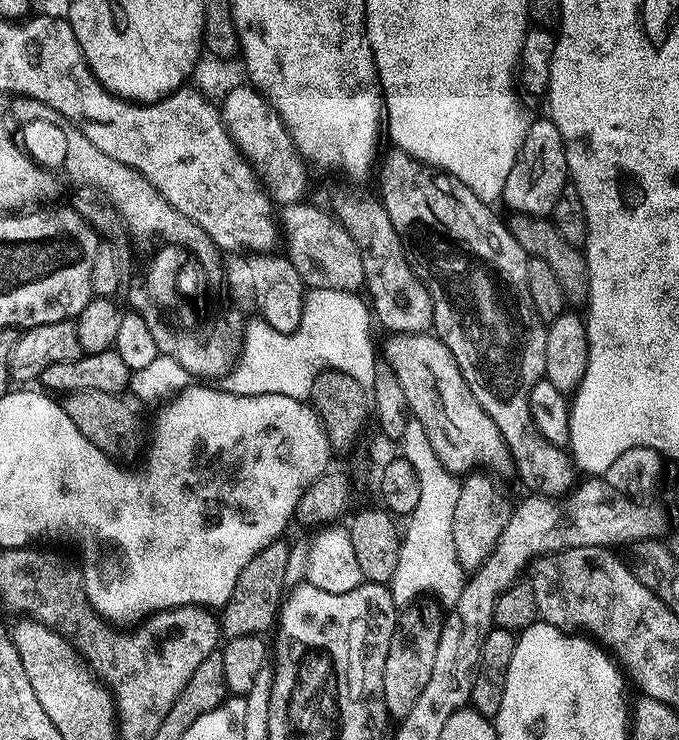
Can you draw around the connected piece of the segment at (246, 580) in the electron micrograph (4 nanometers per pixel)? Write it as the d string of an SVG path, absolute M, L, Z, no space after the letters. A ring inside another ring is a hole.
M278 539L266 550L258 550L246 566L242 566L242 574L234 582L234 590L230 598L222 606L222 615L219 617L223 635L228 640L243 636L259 636L267 633L277 623L280 615L280 606L286 595L286 566L288 565L289 545L284 545L283 539Z

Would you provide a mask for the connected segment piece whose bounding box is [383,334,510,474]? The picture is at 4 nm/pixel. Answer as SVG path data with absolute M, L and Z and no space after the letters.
M392 334L384 344L383 359L394 370L406 394L408 411L430 434L430 446L453 474L471 473L479 464L505 464L510 460L498 426L482 410L478 398L470 394L458 362L435 334Z

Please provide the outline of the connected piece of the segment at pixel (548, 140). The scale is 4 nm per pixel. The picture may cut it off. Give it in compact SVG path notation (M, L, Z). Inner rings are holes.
M533 119L529 123L522 150L514 166L510 166L510 175L506 178L503 203L508 203L511 211L521 216L551 217L554 202L558 202L565 184L570 180L562 134L552 119L543 119Z

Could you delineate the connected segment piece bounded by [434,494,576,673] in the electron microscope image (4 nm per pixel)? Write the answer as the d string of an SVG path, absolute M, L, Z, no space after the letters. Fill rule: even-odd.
M539 494L526 496L520 504L516 504L512 510L512 517L506 522L494 550L486 558L482 567L476 569L465 579L462 594L458 594L458 602L454 602L448 609L442 626L442 634L438 638L438 654L434 654L434 664L440 662L440 666L454 666L456 670L475 673L476 666L480 662L480 647L486 638L486 634L494 626L494 606L496 599L509 588L511 584L517 583L520 576L525 575L526 569L537 556L547 556L549 552L565 552L574 548L574 512L566 512L562 504L554 501L551 497Z

